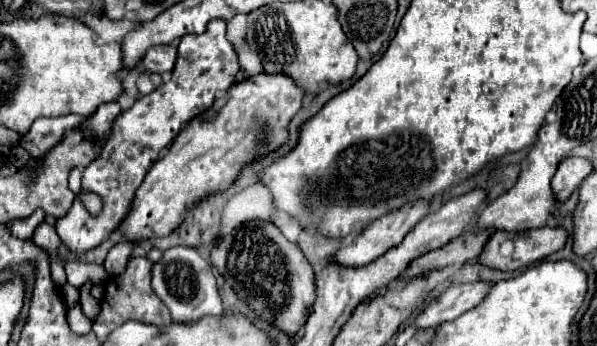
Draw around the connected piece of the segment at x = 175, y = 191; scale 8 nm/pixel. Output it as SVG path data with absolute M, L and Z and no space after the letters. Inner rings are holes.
M262 72L258 76L250 76L250 78L234 84L224 94L224 104L220 108L210 108L204 114L196 116L176 136L176 140L166 150L166 154L150 168L150 172L146 174L146 178L142 180L140 188L134 194L134 200L132 200L132 206L130 206L126 218L116 228L116 232L122 236L122 240L140 242L140 240L156 238L156 236L168 236L182 222L182 216L190 204L198 202L200 198L204 198L212 192L224 190L226 186L230 186L234 182L234 178L238 176L240 168L246 162L266 156L266 154L274 152L278 146L282 146L288 138L286 126L288 126L290 118L302 106L304 96L306 96L304 90L300 90L300 86L296 86L296 82L292 82L292 78L288 78L288 74Z

